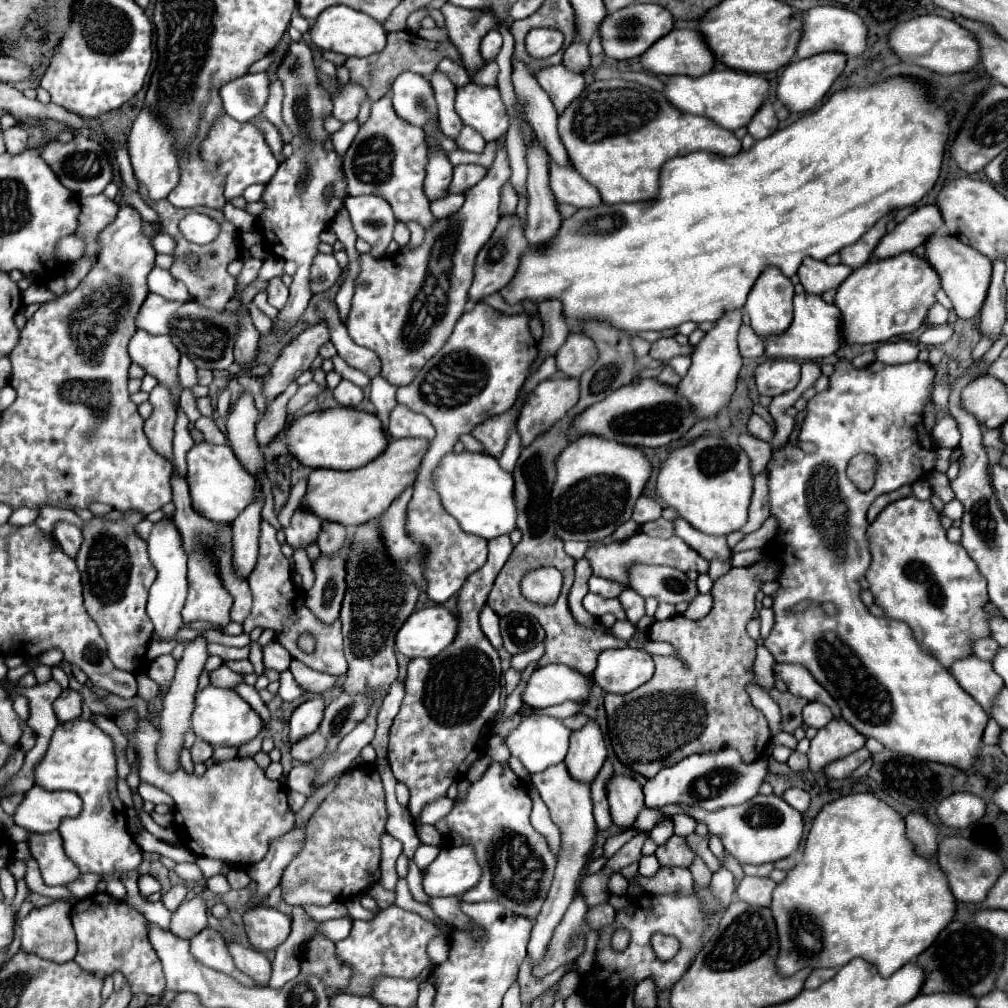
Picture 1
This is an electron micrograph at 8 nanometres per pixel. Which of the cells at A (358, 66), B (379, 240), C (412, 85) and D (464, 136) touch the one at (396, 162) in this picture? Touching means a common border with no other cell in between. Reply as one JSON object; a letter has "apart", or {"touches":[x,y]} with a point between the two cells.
{"A":{"touches":[380,98]},"B":{"touches":[380,197]},"C":{"touches":[399,115]},"D":"apart"}

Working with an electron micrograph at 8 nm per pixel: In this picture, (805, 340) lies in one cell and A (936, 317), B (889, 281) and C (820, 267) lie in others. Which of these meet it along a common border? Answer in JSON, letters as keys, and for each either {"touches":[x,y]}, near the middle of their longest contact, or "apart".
{"A":"apart","B":{"touches":[841,321]},"C":{"touches":[812,294]}}

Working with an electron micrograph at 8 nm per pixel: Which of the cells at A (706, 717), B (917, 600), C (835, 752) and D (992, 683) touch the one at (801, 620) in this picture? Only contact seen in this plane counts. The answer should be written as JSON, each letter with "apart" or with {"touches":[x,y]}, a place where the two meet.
{"A":{"touches":[780,568]},"B":{"touches":[917,641]},"C":{"touches":[853,727]},"D":{"touches":[968,693]}}

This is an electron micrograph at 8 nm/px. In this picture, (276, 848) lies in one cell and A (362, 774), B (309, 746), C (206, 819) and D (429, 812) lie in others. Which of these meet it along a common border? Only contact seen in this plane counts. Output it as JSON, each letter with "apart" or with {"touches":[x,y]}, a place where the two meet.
{"A":{"touches":[293,855]},"B":"apart","C":{"touches":[269,847]},"D":"apart"}

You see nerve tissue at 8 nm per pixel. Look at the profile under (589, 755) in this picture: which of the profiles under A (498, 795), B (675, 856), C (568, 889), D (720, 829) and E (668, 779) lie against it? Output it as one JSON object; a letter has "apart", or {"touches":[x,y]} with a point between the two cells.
{"A":"apart","B":"apart","C":{"touches":[572,775]},"D":"apart","E":"apart"}

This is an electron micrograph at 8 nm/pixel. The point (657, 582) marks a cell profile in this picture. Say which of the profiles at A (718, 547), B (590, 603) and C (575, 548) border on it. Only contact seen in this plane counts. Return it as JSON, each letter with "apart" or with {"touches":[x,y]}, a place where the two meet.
{"A":"apart","B":"apart","C":"apart"}

